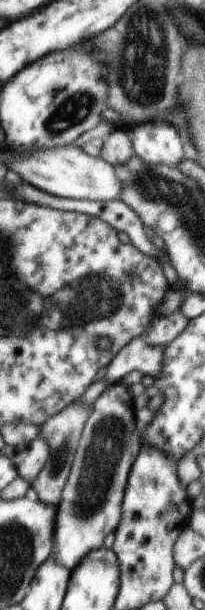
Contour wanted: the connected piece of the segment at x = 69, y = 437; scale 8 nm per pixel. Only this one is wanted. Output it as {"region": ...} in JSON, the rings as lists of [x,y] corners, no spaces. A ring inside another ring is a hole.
{"region":[[[73,402],[73,406],[65,406],[65,410],[49,418],[49,422],[39,425],[39,434],[47,446],[49,446],[49,456],[41,470],[37,472],[37,477],[33,478],[30,487],[37,494],[37,499],[47,504],[47,506],[57,507],[63,495],[64,486],[67,484],[68,474],[71,472],[72,461],[75,457],[80,435],[83,426],[87,424],[88,415],[91,413],[91,405],[85,402]]]}

